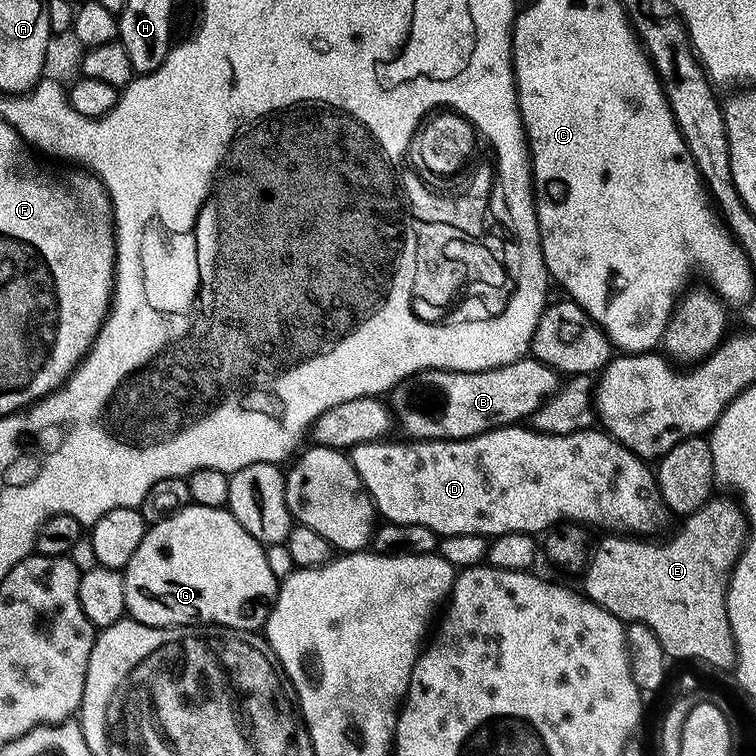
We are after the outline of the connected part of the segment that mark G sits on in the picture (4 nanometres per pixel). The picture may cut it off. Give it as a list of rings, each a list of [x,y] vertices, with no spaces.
[[[190,503],[186,510],[178,510],[170,518],[151,525],[145,531],[134,558],[123,569],[126,590],[126,612],[131,619],[172,628],[175,624],[198,624],[217,628],[237,628],[255,632],[268,623],[272,605],[276,603],[278,581],[266,562],[265,545],[259,544],[251,534],[232,517],[227,507],[198,506]]]

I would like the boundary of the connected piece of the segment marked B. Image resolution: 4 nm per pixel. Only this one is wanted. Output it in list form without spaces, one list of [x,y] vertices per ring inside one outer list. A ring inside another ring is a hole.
[[[529,354],[506,366],[477,372],[447,372],[432,368],[429,372],[418,372],[397,384],[390,393],[390,407],[398,428],[405,432],[408,440],[469,440],[495,428],[506,428],[527,421],[561,387],[561,373],[546,366]]]

